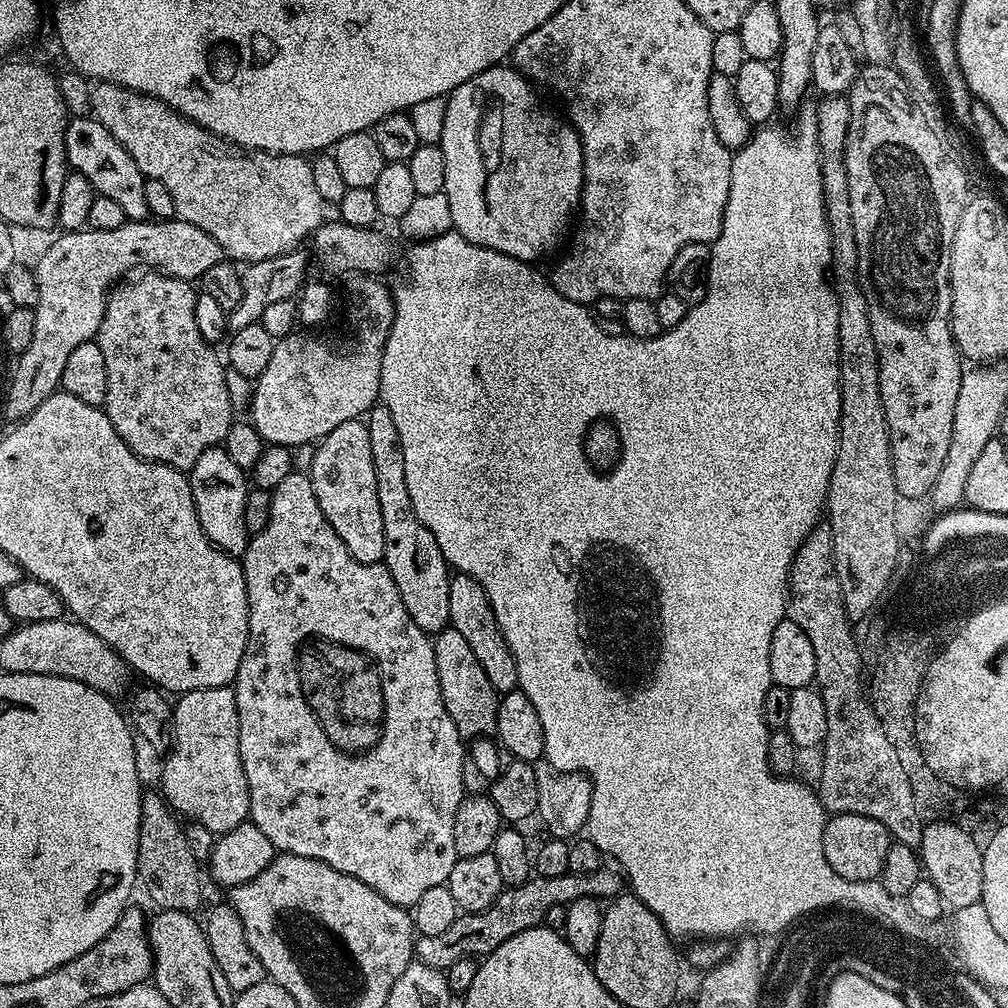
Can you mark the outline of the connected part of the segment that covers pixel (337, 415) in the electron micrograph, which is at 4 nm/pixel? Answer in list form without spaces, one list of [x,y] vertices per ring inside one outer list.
[[[352,274],[347,277],[348,292],[360,307],[360,317],[356,320],[356,333],[341,348],[328,348],[320,336],[281,336],[274,343],[274,354],[266,370],[257,376],[252,388],[252,416],[250,422],[258,434],[268,444],[280,444],[283,448],[296,448],[299,444],[316,444],[323,440],[334,426],[342,422],[359,420],[377,403],[380,398],[382,378],[382,354],[390,326],[394,322],[394,302],[392,292],[383,284],[383,279],[372,274]]]

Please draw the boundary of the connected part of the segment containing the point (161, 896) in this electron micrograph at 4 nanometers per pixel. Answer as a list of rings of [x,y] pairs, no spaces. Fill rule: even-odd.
[[[145,791],[140,797],[140,825],[138,826],[138,862],[136,863],[136,875],[139,883],[144,884],[148,896],[157,905],[157,909],[182,910],[183,912],[195,913],[200,904],[200,872],[202,876],[202,864],[194,858],[190,846],[186,842],[184,833],[185,825],[181,817],[173,812],[159,791]]]

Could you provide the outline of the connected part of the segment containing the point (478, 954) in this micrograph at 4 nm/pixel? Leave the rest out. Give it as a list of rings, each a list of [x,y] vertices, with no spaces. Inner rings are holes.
[[[601,866],[598,871],[591,872],[585,876],[566,875],[558,878],[546,878],[545,876],[533,875],[524,884],[513,884],[505,887],[500,893],[500,897],[493,902],[486,910],[481,912],[465,912],[456,917],[456,920],[448,927],[443,934],[433,936],[417,935],[414,940],[414,956],[417,961],[431,968],[447,970],[454,966],[454,962],[465,958],[483,958],[489,956],[502,942],[514,938],[514,934],[522,934],[531,928],[539,928],[544,924],[546,910],[553,906],[567,906],[578,898],[595,896],[597,898],[615,898],[622,892],[622,876],[619,871],[611,872],[608,866]]]

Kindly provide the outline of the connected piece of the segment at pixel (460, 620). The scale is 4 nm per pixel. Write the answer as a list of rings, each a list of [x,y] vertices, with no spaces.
[[[456,574],[448,581],[450,590],[450,618],[448,623],[466,642],[470,642],[470,650],[474,650],[478,662],[482,662],[482,671],[490,678],[490,686],[494,686],[497,694],[517,691],[518,666],[514,662],[514,654],[494,618],[494,610],[490,606],[490,598],[486,598],[486,590],[472,576]]]

